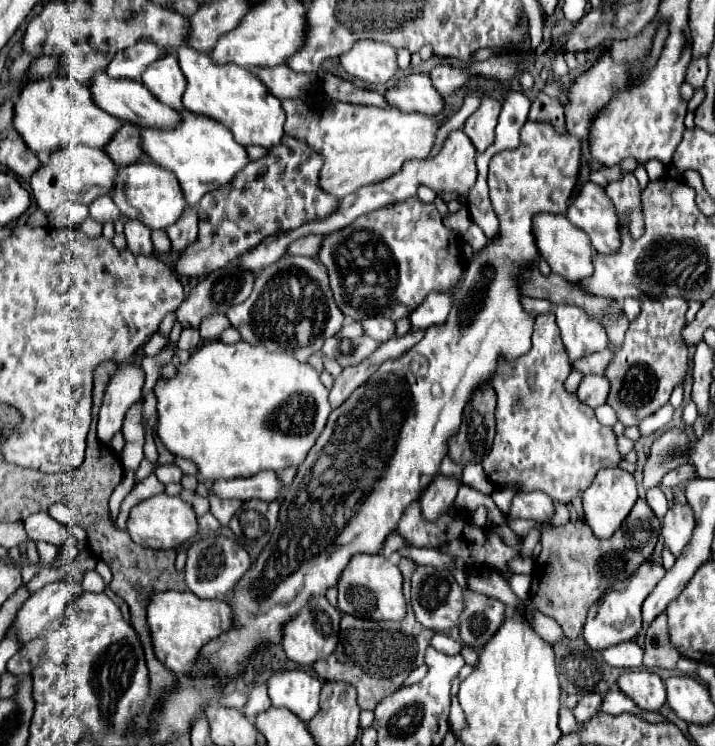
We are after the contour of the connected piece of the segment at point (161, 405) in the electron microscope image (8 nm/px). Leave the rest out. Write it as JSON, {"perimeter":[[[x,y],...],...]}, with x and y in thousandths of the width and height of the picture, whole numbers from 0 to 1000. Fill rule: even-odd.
{"perimeter":[[[287,457],[276,465],[276,471],[267,473],[264,487],[253,487],[248,492],[248,500],[239,508],[225,505],[217,513],[217,532],[220,532],[220,583],[228,594],[228,599],[245,610],[245,613],[256,613],[264,615],[276,623],[278,634],[287,642],[303,645],[303,642],[326,642],[326,639],[351,639],[362,631],[371,629],[382,629],[382,631],[396,631],[404,623],[418,623],[427,615],[427,607],[432,607],[432,602],[438,599],[438,591],[449,583],[449,575],[455,572],[455,564],[463,554],[463,543],[460,543],[460,524],[452,519],[446,500],[432,489],[432,487],[421,487],[413,479],[404,479],[401,473],[376,473],[373,468],[365,468],[365,462],[348,462],[345,457],[331,457],[323,462],[315,462],[309,457]]]}

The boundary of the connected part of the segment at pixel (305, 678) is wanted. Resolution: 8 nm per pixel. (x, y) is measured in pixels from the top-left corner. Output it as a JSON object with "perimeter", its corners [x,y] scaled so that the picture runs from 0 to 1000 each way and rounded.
{"perimeter":[[[421,897],[382,902],[373,921],[382,948],[401,948],[427,969],[432,969],[446,953],[449,913]]]}

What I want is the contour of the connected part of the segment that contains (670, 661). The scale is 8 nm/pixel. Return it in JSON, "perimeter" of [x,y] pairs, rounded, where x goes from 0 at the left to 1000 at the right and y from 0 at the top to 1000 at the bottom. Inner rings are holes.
{"perimeter":[[[924,822],[905,843],[902,849],[902,881],[899,891],[905,897],[927,894],[927,897],[944,897],[947,883],[952,878],[947,870],[941,870],[936,859],[936,843],[933,843],[933,824]]]}

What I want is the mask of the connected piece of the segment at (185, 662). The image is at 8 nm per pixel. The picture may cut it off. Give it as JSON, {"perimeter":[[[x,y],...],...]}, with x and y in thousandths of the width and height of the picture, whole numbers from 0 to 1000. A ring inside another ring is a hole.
{"perimeter":[[[228,792],[214,798],[214,806],[206,816],[206,832],[214,854],[217,881],[245,905],[264,908],[276,899],[276,886],[281,881],[284,865],[326,838],[326,819],[315,806],[281,806],[264,792]]]}

